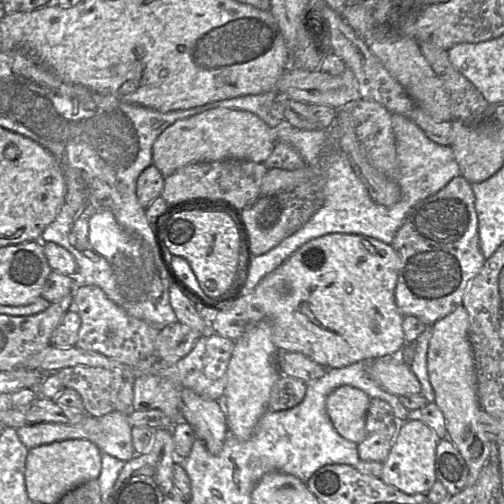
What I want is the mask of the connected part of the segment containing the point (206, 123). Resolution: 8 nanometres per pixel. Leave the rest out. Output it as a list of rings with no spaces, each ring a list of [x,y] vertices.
[[[213,108],[168,126],[153,143],[153,164],[167,177],[195,162],[240,159],[262,163],[271,155],[275,144],[273,129],[257,115],[238,109]]]

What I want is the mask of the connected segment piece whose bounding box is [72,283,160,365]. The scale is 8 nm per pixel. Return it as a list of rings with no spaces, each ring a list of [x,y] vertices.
[[[76,284],[73,310],[81,317],[76,347],[94,351],[123,364],[136,364],[148,357],[156,357],[155,342],[160,329],[148,322],[129,315],[113,302],[98,286]]]

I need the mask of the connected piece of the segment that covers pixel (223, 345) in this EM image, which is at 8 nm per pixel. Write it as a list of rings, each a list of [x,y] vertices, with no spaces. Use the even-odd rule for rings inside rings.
[[[212,331],[202,335],[191,352],[181,360],[160,368],[158,375],[144,375],[134,380],[133,411],[161,410],[167,416],[179,414],[180,393],[188,388],[204,398],[219,401],[227,383],[227,369],[235,348],[235,341]]]

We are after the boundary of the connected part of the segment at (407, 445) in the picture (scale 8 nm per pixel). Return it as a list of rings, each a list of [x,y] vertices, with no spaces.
[[[407,420],[400,424],[394,444],[382,462],[380,479],[409,495],[426,494],[436,481],[435,459],[438,437],[421,421]]]

